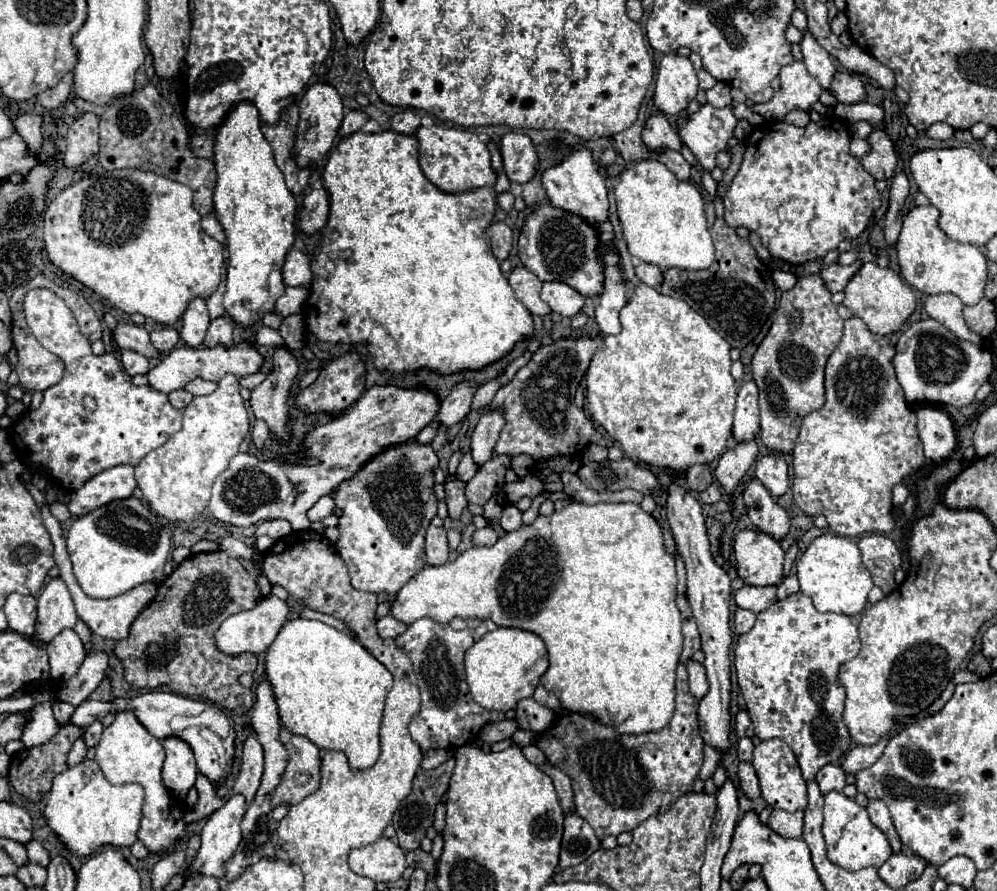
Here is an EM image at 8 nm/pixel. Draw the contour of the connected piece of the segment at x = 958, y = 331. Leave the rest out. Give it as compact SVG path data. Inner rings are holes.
M933 294L925 300L925 312L949 328L957 338L969 340L973 344L981 344L981 336L971 332L961 314L963 302L955 294Z

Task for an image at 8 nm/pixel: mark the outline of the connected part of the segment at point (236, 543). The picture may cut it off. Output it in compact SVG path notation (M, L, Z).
M223 536L223 538L219 538L219 550L223 550L223 552L227 552L229 556L233 556L233 558L245 558L245 560L251 560L251 556L253 556L253 548L247 548L241 540L237 540L237 538L233 538L233 536Z

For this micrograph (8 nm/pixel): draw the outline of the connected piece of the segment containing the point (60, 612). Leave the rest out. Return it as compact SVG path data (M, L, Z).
M51 578L37 598L37 632L35 638L49 642L57 632L73 628L79 620L67 584L61 578Z

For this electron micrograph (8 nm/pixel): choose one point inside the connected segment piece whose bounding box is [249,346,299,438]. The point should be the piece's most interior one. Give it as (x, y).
(269, 401)

